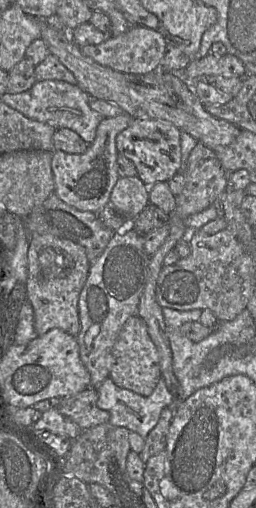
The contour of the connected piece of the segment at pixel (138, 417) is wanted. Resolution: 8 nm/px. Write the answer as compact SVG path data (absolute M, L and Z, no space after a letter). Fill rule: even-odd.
M110 377L102 381L96 389L98 393L97 406L109 412L109 423L117 427L127 428L130 432L138 433L144 439L156 426L162 410L171 406L173 401L173 396L163 378L158 381L152 394L147 397L118 387Z

